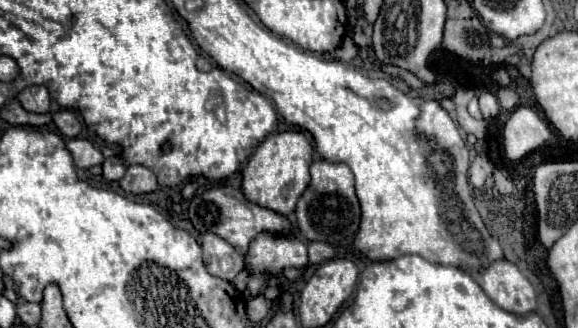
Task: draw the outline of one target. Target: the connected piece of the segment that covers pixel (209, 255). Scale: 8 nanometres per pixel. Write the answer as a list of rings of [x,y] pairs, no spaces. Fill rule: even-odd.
[[[201,234],[201,240],[207,272],[227,282],[233,282],[233,278],[243,270],[243,256],[215,234]]]

